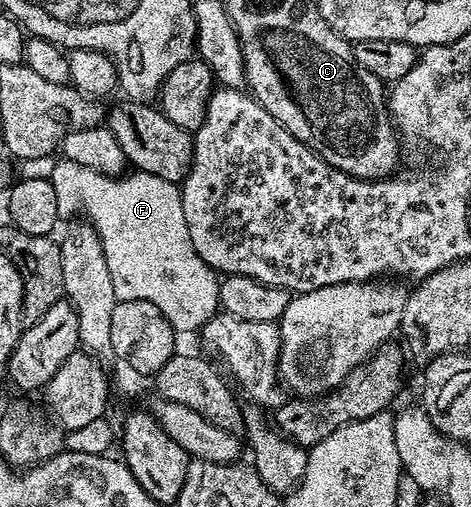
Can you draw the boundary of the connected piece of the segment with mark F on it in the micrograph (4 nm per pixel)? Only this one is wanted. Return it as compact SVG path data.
M64 157L59 161L51 173L49 172L49 179L57 194L59 214L67 217L77 212L79 205L87 212L86 220L94 225L101 239L105 259L109 263L109 275L113 275L116 302L144 300L153 303L179 335L201 330L211 317L220 312L220 278L215 270L204 263L201 255L193 251L193 243L189 239L189 227L185 223L180 186L174 181L157 179L157 175L148 173L131 171L126 175L110 177Z

